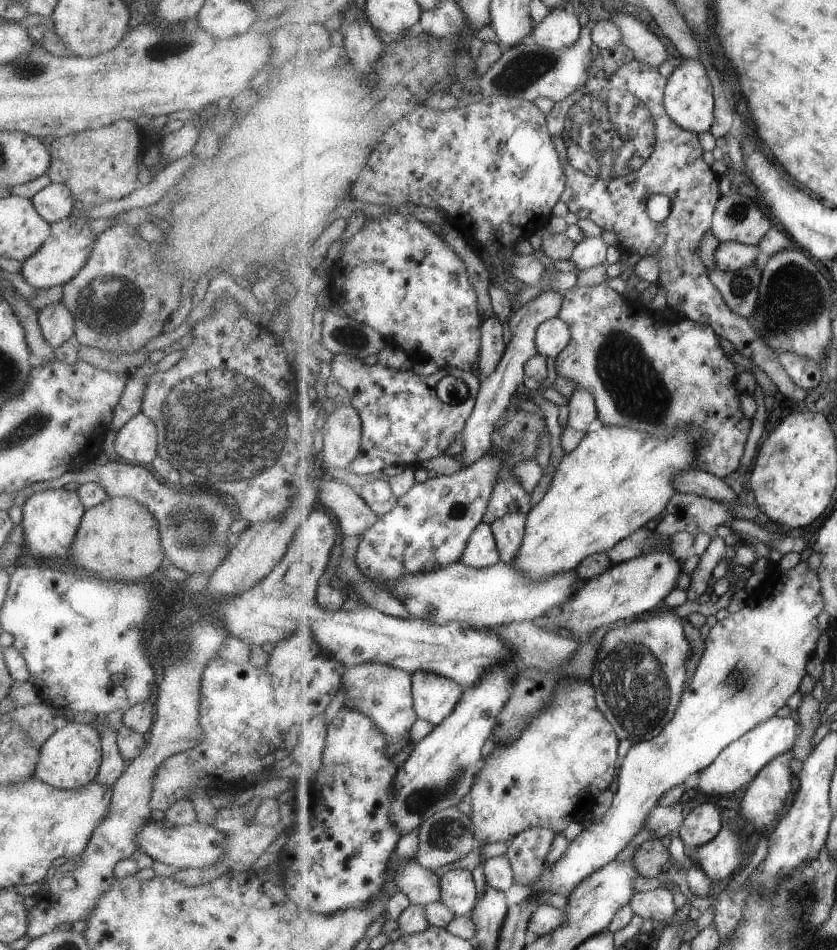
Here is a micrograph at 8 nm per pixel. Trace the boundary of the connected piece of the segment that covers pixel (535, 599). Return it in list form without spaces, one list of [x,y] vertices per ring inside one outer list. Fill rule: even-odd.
[[[503,560],[483,568],[467,566],[459,561],[434,573],[427,571],[405,577],[398,584],[396,594],[413,618],[427,619],[439,625],[459,621],[480,629],[496,630],[514,622],[535,622],[554,606],[567,602],[573,594],[573,591],[569,592],[569,585],[578,581],[581,582],[574,571],[535,585]]]

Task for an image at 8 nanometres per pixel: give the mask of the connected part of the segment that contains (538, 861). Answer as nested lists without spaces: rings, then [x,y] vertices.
[[[533,827],[520,832],[509,842],[504,855],[510,858],[516,882],[514,888],[506,892],[509,906],[529,897],[529,888],[542,878],[543,864],[555,836],[554,830]]]

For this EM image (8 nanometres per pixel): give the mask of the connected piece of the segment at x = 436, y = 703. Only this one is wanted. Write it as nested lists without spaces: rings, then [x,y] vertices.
[[[419,671],[412,674],[415,710],[421,719],[436,727],[453,712],[465,689],[451,678]]]

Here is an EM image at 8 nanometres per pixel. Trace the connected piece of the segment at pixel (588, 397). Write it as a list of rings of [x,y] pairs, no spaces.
[[[579,388],[569,399],[570,417],[568,426],[588,432],[598,424],[597,400],[591,390]]]

